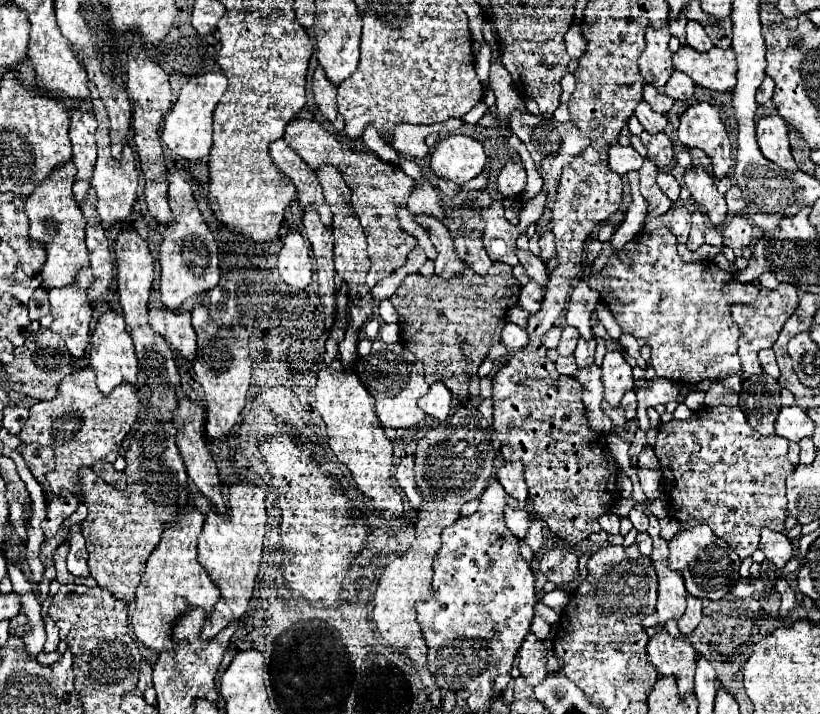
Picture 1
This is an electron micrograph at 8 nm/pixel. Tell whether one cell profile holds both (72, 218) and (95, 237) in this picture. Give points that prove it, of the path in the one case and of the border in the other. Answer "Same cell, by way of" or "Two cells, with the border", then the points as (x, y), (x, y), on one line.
Two cells, with the border (79, 203), (80, 210), (82, 211), (82, 214), (84, 214), (84, 218), (86, 218), (85, 243), (86, 248), (89, 252), (90, 265)

